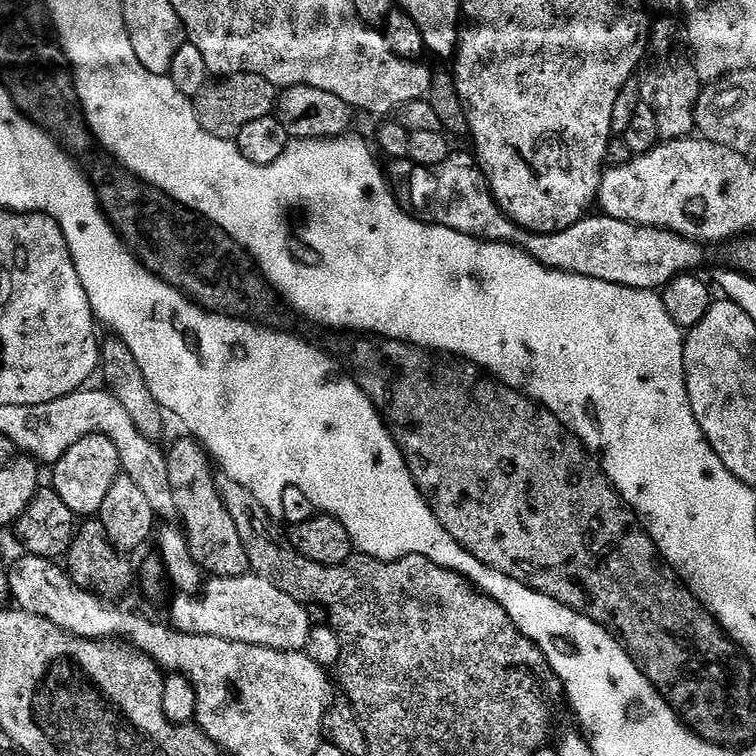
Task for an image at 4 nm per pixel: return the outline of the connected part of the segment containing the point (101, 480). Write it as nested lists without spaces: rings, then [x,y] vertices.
[[[90,434],[82,438],[82,442],[74,442],[74,446],[70,446],[66,454],[62,454],[62,458],[54,465],[51,472],[50,487],[70,508],[73,517],[95,517],[106,494],[110,491],[110,486],[114,486],[114,482],[122,474],[118,446],[114,446],[114,442],[110,442],[110,438],[102,434]]]

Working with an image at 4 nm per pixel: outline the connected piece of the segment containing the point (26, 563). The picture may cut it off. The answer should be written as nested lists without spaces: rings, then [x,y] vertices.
[[[20,554],[16,561],[13,559],[8,570],[8,590],[11,599],[16,599],[15,607],[19,611],[46,618],[69,636],[81,636],[87,640],[133,636],[136,639],[135,647],[140,650],[147,649],[147,644],[156,644],[160,640],[158,629],[151,628],[144,620],[127,616],[120,608],[107,608],[103,604],[105,601],[95,591],[73,584],[67,571],[46,557]]]

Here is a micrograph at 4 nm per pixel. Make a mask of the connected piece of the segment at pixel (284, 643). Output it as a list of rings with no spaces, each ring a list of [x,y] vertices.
[[[249,574],[238,578],[212,578],[203,585],[202,595],[197,598],[192,594],[177,595],[172,604],[172,620],[176,623],[176,632],[185,636],[213,636],[229,642],[246,642],[257,644],[263,648],[273,648],[279,652],[303,652],[306,638],[310,634],[313,621],[308,620],[309,609],[299,604],[290,594],[282,594],[274,582],[266,582],[266,578]]]

